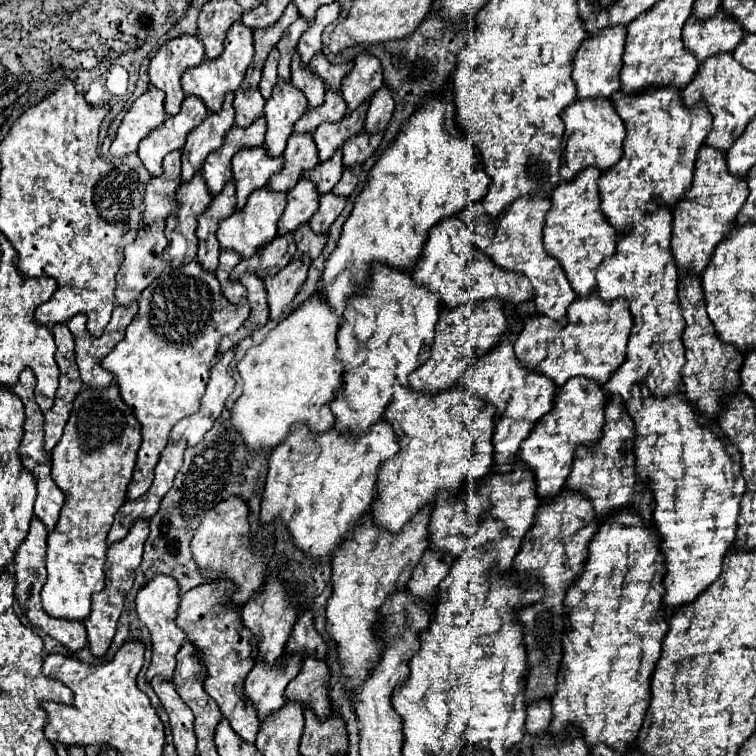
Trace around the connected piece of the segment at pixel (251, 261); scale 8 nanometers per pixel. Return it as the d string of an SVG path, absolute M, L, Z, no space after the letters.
M293 234L275 236L265 248L255 252L255 256L243 258L231 272L231 280L239 280L239 276L243 272L255 272L259 276L273 276L281 268L287 266L287 262L293 258L293 254L295 254Z

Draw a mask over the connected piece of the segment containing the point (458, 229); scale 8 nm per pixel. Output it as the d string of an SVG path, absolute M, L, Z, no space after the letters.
M459 216L443 218L429 230L429 236L423 244L423 254L415 264L417 266L413 268L413 280L437 292L443 304L449 308L457 308L459 304L465 304L475 298L501 298L511 302L525 302L533 296L531 282L525 276L513 270L503 270L493 264L489 256L483 256L483 252L473 242L473 230Z

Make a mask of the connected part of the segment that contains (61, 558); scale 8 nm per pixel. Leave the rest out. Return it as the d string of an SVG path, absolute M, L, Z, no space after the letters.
M117 384L107 388L83 388L75 400L69 422L57 446L51 450L51 476L55 484L65 494L65 504L61 508L59 522L55 530L47 536L47 582L41 590L43 610L53 618L65 620L85 620L91 612L91 596L101 592L105 586L105 552L107 534L113 524L113 516L119 506L127 500L127 484L133 476L133 466L137 460L137 450L141 446L141 424L133 416L133 410L123 402Z

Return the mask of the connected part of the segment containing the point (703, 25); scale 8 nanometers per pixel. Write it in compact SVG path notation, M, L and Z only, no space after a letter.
M719 8L711 18L695 18L691 14L683 28L683 42L685 48L703 62L719 52L733 52L743 34L745 32L739 28L739 22Z

